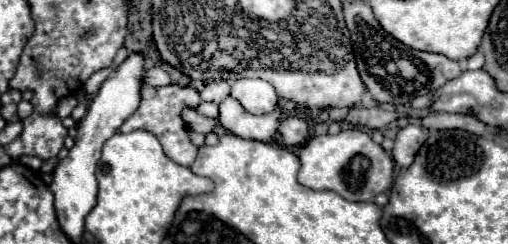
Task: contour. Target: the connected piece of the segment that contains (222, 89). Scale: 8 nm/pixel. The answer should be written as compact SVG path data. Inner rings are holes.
M215 79L215 81L207 83L205 89L201 91L201 99L213 101L213 103L221 103L227 95L229 95L229 83L223 79Z

